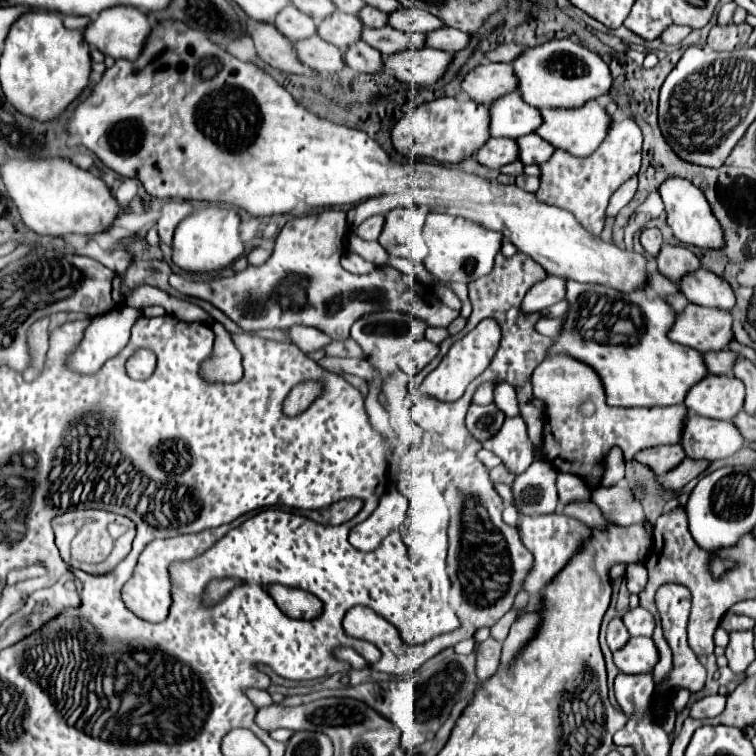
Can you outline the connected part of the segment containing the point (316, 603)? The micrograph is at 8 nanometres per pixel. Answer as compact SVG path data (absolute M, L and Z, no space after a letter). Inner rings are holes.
M266 585L266 591L272 595L276 605L286 613L288 617L294 619L316 619L322 613L322 601L302 589L296 587L286 587L286 585Z

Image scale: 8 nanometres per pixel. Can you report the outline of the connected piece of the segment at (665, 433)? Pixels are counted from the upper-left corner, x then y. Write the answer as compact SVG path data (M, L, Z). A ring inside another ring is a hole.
M550 357L532 373L534 397L544 403L542 457L558 471L580 477L588 487L598 487L604 475L604 459L612 447L620 447L624 461L638 451L656 445L672 445L682 437L682 419L688 415L684 405L622 409L606 405L606 395L596 373L572 357ZM594 403L594 413L582 415L582 405Z

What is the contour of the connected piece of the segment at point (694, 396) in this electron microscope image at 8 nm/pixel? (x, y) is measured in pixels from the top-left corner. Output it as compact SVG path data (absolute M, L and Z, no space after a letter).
M708 373L688 391L684 405L710 419L732 419L744 405L744 385L736 377Z

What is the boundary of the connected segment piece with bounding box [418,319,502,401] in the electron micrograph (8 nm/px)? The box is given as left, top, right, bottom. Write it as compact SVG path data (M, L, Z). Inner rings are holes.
M480 321L468 335L464 335L460 341L456 341L450 351L446 353L441 363L432 371L432 375L426 377L426 381L422 381L418 385L418 391L420 395L426 395L426 397L434 397L438 401L456 401L458 397L462 397L462 393L466 391L468 383L474 381L484 369L486 365L490 365L498 345L500 345L500 329L498 329L498 323L496 321Z

